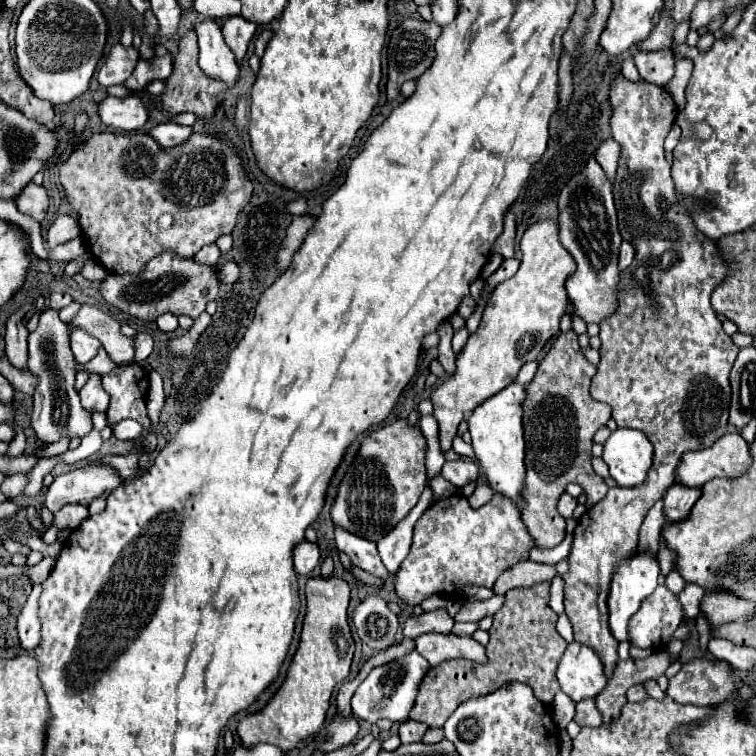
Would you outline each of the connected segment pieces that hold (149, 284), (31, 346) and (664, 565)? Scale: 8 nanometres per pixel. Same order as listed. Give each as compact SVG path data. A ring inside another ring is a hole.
M162 253L148 261L142 273L108 273L100 293L106 303L142 321L156 321L162 313L196 319L206 309L206 303L218 295L218 271L212 265L202 265L176 253Z
M46 309L40 315L36 331L28 335L28 369L38 379L34 391L34 413L32 413L32 427L38 439L44 443L54 443L64 435L86 437L92 431L92 417L80 405L80 397L74 387L76 359L70 351L68 325L60 321L58 311L54 309Z
M660 541L658 563L660 563L660 571L662 571L662 575L668 575L668 573L674 569L674 553L664 545L664 541Z

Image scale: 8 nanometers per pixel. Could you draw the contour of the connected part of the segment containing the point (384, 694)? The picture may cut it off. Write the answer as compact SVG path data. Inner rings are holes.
M408 653L402 661L394 661L382 667L374 667L370 675L360 683L352 697L352 713L368 723L376 723L378 719L390 719L390 721L406 721L408 713L414 705L418 683L428 671L428 661L418 653Z

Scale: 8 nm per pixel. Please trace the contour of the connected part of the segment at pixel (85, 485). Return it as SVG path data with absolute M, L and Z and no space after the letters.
M90 461L88 465L54 479L46 493L46 507L56 513L68 503L90 503L102 493L114 491L120 483L122 481L114 469Z

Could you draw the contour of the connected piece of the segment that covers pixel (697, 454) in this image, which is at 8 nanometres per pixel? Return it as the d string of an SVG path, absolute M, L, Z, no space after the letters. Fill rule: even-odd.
M734 431L720 437L712 447L684 453L676 475L682 485L702 487L714 477L740 477L750 465L750 445L738 431Z

